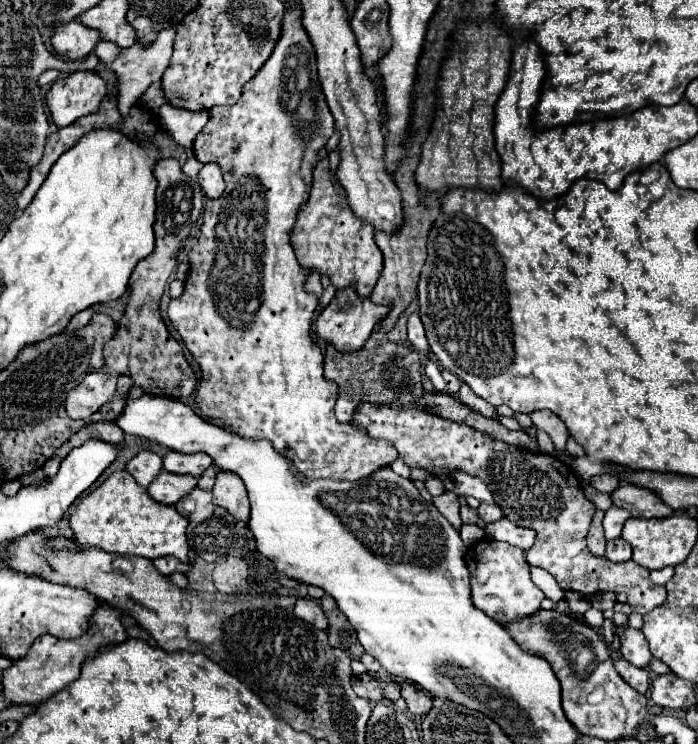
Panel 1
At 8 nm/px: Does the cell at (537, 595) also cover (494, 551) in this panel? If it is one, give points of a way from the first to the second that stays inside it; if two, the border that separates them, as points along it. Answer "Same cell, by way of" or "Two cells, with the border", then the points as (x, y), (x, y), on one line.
Same cell, by way of (515, 573)

